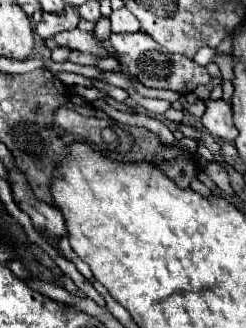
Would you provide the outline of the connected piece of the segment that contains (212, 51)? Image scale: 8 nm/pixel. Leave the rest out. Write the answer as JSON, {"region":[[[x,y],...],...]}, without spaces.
{"region":[[[199,48],[197,56],[195,56],[195,62],[199,66],[207,66],[209,62],[215,62],[215,58],[219,58],[221,52],[217,48]]]}

